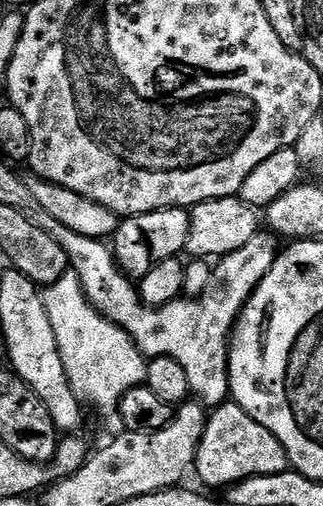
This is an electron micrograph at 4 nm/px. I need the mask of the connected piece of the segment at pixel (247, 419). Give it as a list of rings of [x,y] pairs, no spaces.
[[[232,402],[216,405],[208,413],[203,438],[199,442],[195,476],[209,488],[228,489],[247,478],[256,476],[274,476],[280,472],[290,471],[291,465],[279,438],[259,426],[241,407]]]

